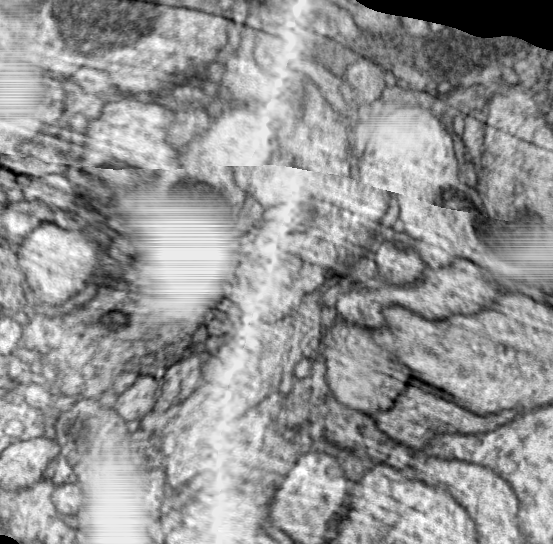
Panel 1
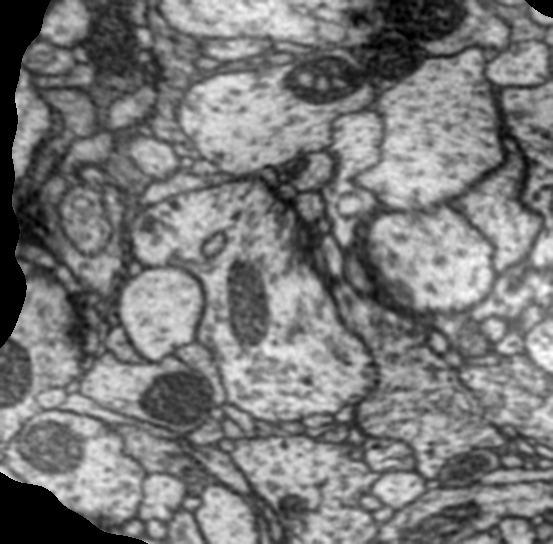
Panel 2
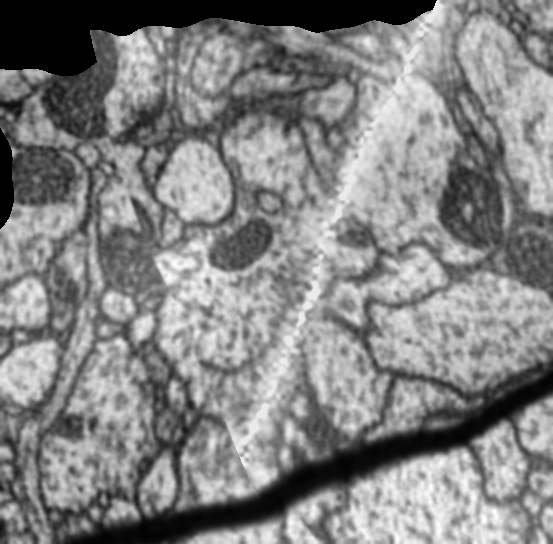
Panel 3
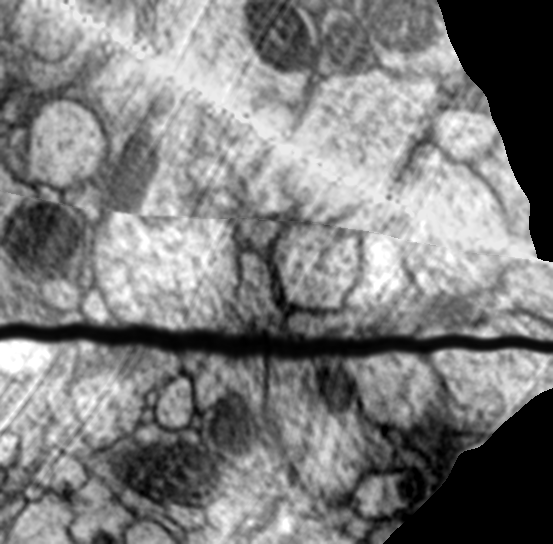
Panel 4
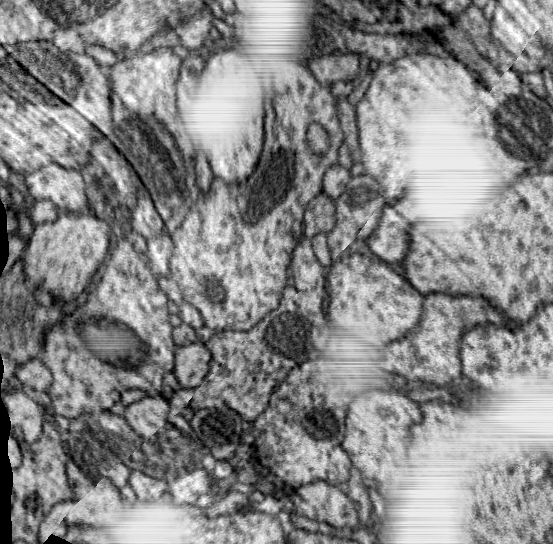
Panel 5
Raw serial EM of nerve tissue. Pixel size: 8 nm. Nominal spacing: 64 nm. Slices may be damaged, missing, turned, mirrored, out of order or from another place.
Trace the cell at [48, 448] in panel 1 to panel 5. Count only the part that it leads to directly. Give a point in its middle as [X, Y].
[93, 502]

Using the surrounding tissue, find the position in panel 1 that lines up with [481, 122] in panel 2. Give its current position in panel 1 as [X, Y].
[527, 393]

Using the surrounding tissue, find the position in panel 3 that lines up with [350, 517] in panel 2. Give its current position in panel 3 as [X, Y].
[82, 487]

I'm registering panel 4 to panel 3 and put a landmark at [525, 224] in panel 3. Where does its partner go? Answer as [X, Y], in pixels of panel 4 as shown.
[325, 22]

